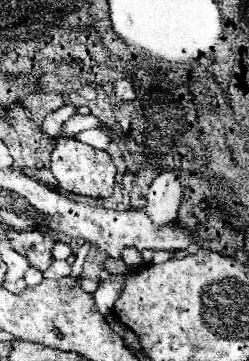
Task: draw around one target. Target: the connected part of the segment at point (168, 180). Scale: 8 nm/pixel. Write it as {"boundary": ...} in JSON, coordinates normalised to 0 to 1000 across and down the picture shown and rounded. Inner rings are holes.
{"boundary":[[[655,471],[606,510],[590,532],[590,571],[574,576],[622,626],[663,626],[703,615],[727,565],[727,510],[695,471]]]}

